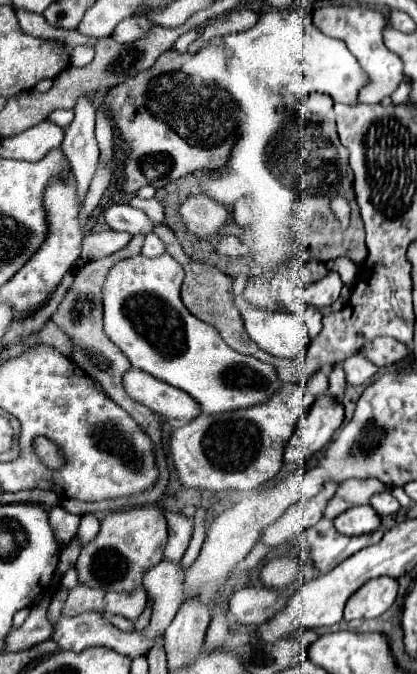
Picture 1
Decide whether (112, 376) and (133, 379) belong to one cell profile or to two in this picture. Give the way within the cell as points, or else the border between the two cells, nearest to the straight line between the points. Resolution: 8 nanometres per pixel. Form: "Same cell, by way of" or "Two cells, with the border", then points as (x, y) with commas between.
Two cells, with the border (132, 366), (123, 377), (123, 385), (126, 392), (157, 415)

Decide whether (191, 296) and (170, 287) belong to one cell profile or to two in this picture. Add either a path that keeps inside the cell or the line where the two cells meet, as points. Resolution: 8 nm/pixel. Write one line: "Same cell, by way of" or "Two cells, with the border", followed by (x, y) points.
Two cells, with the border (166, 253), (172, 256), (174, 260), (177, 260), (184, 269), (185, 278), (181, 287), (181, 299), (184, 306), (196, 318), (217, 328), (224, 340)

